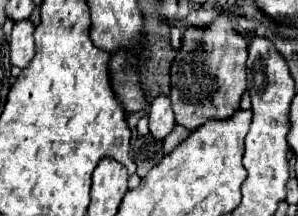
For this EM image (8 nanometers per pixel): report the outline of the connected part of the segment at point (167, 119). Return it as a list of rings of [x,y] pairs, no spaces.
[[[166,94],[154,98],[152,106],[150,106],[150,134],[154,138],[162,140],[170,134],[174,124],[176,124],[176,120],[174,120],[170,98]]]

